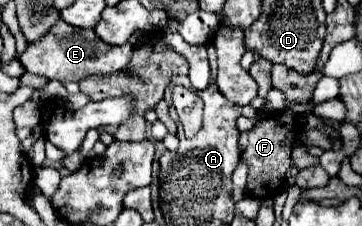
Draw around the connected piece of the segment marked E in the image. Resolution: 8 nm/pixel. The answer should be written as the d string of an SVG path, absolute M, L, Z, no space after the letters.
M59 21L59 25L55 25L55 29L47 33L47 37L43 37L43 41L37 41L35 45L27 45L27 51L21 55L19 61L29 73L37 73L37 75L45 75L47 79L69 83L69 81L81 81L83 77L89 75L109 75L123 71L131 61L131 53L133 53L131 43L107 45L97 37L93 29L75 29L65 21Z

